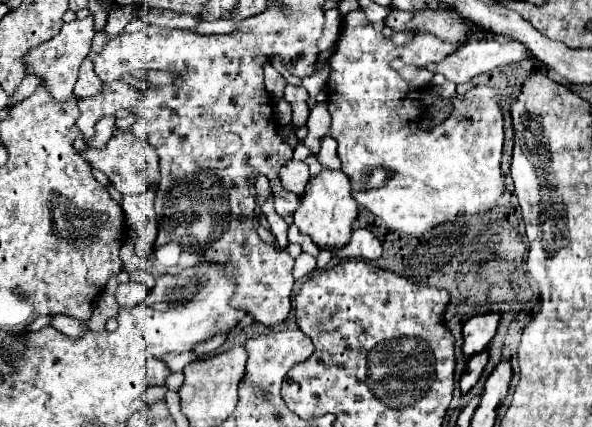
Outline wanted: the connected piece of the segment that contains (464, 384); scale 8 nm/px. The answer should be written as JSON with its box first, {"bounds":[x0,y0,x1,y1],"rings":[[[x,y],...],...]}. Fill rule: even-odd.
{"bounds":[459,351,489,395],"rings":[[[481,351],[481,353],[469,357],[469,363],[467,363],[467,367],[465,367],[463,375],[461,375],[461,381],[459,381],[463,395],[479,381],[479,377],[481,377],[485,365],[487,365],[487,359],[489,359],[489,353],[487,351]]]}

